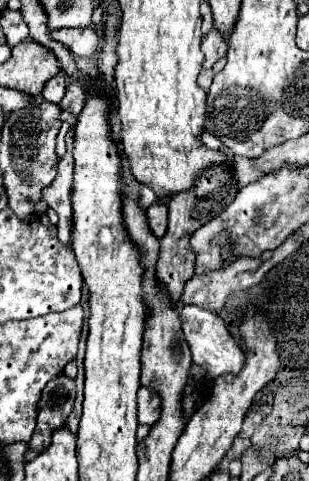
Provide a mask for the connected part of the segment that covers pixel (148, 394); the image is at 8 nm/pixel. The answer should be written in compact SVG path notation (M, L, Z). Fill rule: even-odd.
M141 386L137 392L137 420L139 424L155 424L161 414L161 400L153 388Z

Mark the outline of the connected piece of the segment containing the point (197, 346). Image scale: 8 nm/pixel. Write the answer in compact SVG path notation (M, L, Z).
M181 306L181 328L185 332L185 340L189 344L193 362L201 366L213 380L227 372L237 374L243 368L245 354L239 348L239 344L233 340L231 332L225 328L225 322L215 312L197 306Z

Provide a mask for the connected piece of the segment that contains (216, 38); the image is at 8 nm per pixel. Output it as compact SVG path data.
M213 28L201 42L203 54L205 54L205 62L203 68L211 68L219 58L223 58L227 54L227 40L223 36L217 34L217 28Z

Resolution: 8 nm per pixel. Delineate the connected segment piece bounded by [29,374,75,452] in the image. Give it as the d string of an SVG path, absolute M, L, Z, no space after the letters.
M65 374L55 376L43 390L39 400L39 418L29 448L43 452L51 444L53 430L61 428L67 422L67 416L75 400L75 380Z

